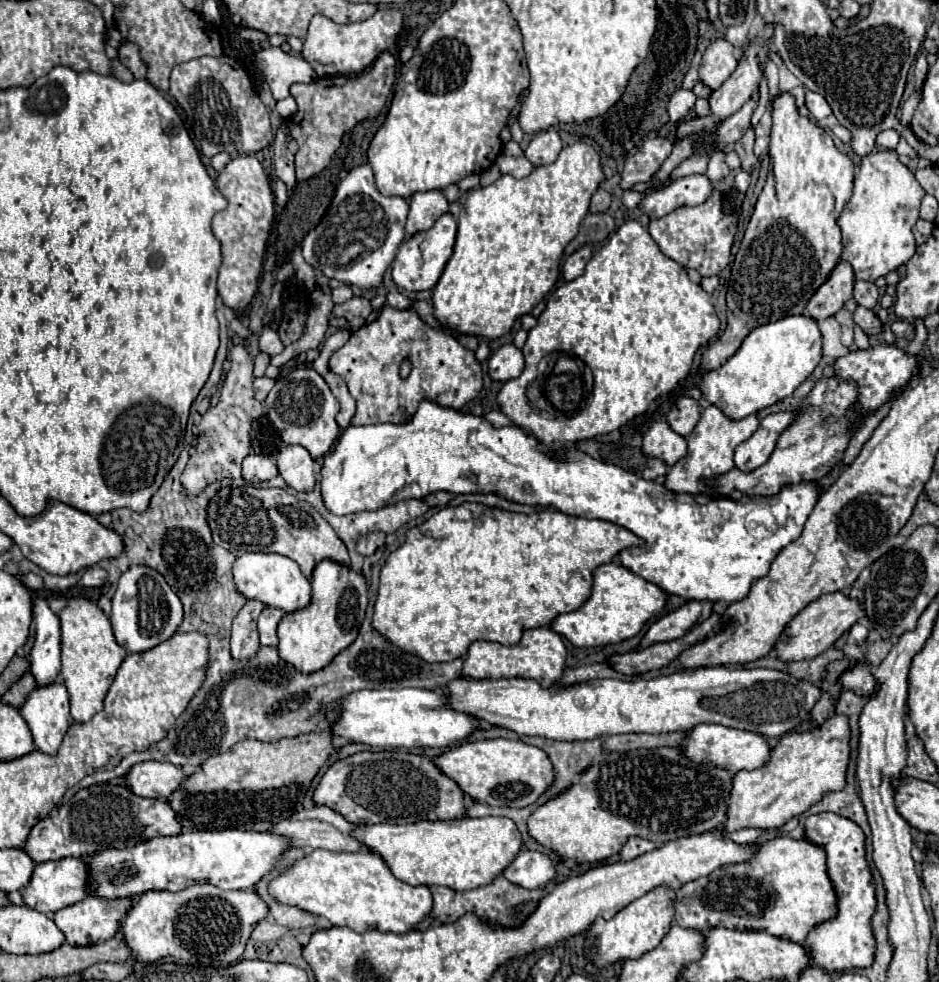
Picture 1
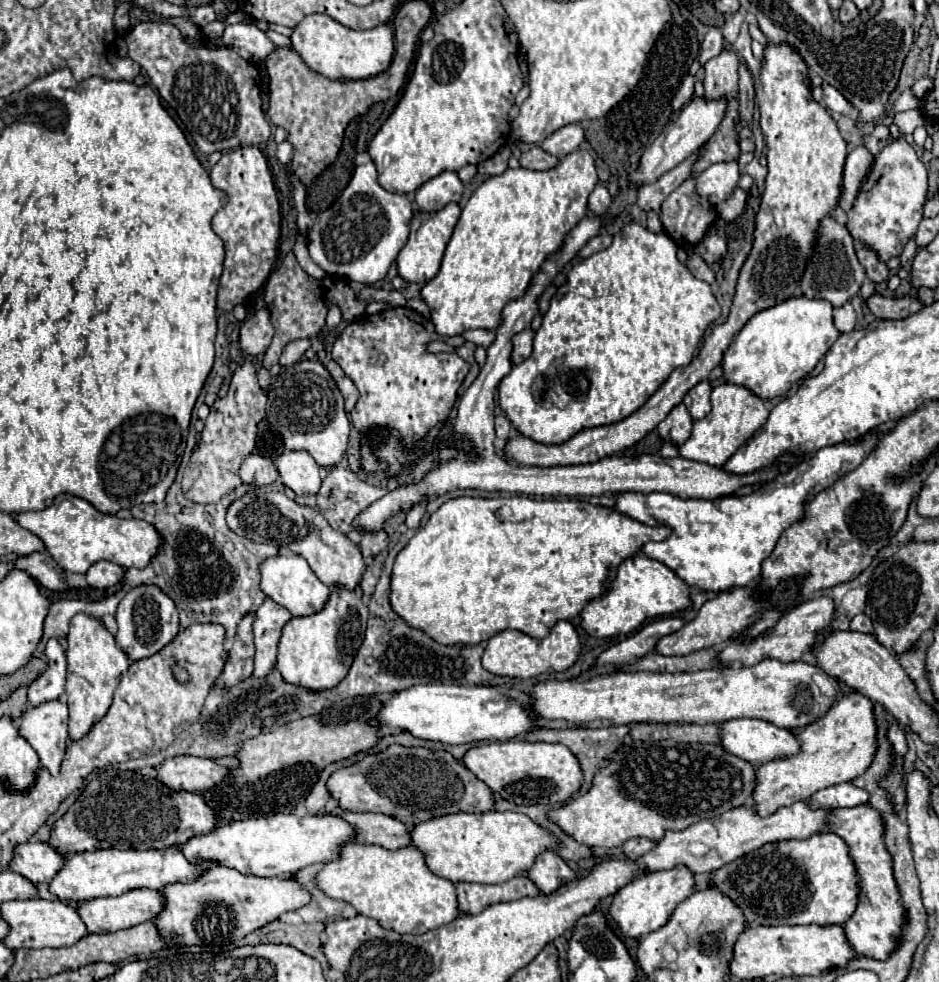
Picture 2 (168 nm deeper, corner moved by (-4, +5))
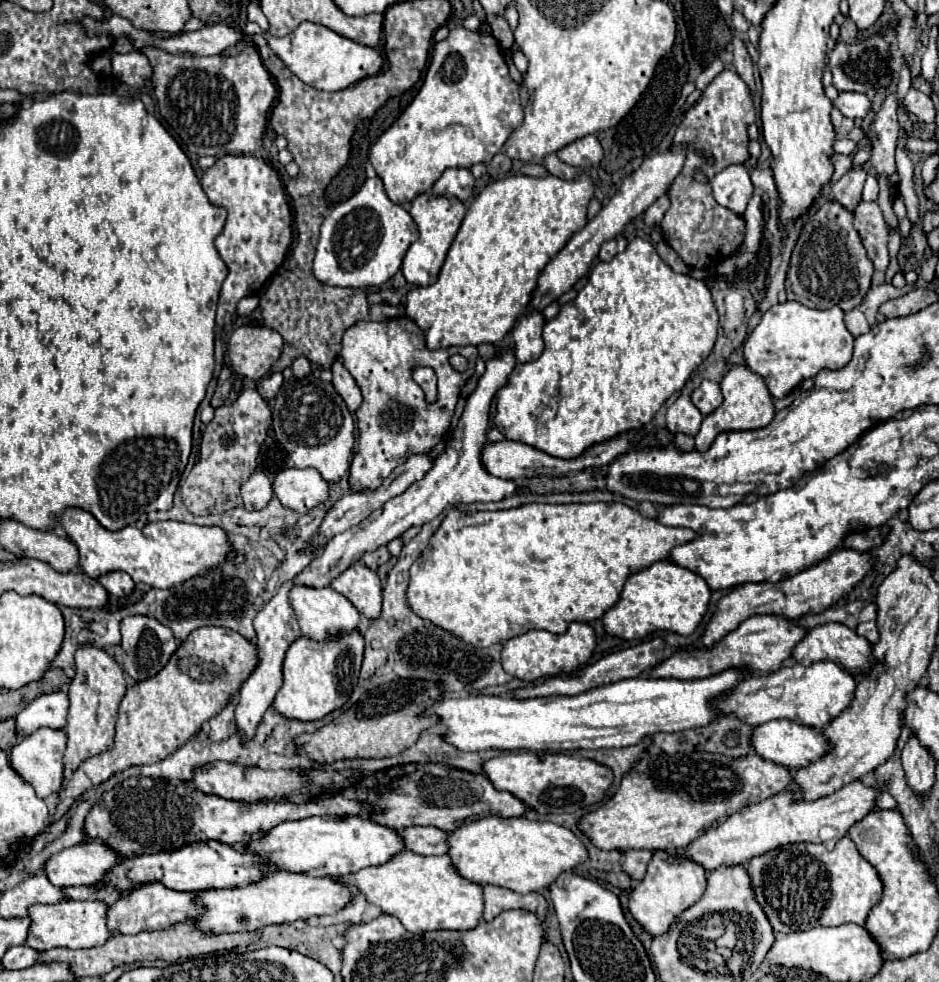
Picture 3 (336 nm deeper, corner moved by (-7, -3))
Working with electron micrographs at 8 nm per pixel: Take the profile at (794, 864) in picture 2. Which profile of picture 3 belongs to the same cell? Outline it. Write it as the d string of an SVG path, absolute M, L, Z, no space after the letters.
M840 839L834 849L814 843L792 843L758 855L746 863L756 901L776 933L808 931L816 925L864 925L870 909L880 901L882 881L864 861L852 839Z

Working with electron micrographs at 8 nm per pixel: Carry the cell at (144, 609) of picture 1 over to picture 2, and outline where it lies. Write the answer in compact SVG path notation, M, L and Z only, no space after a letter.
M155 585L133 587L123 597L123 601L119 603L115 619L117 619L117 625L119 625L119 633L117 633L115 639L117 639L117 645L129 657L129 661L139 661L139 659L147 659L147 657L155 655L169 641L173 641L173 637L177 635L177 629L179 629L177 607Z

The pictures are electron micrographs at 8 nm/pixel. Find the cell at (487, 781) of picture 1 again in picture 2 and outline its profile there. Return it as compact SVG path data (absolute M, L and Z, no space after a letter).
M493 741L471 747L463 763L497 795L517 805L557 805L575 795L583 785L579 759L561 743Z

